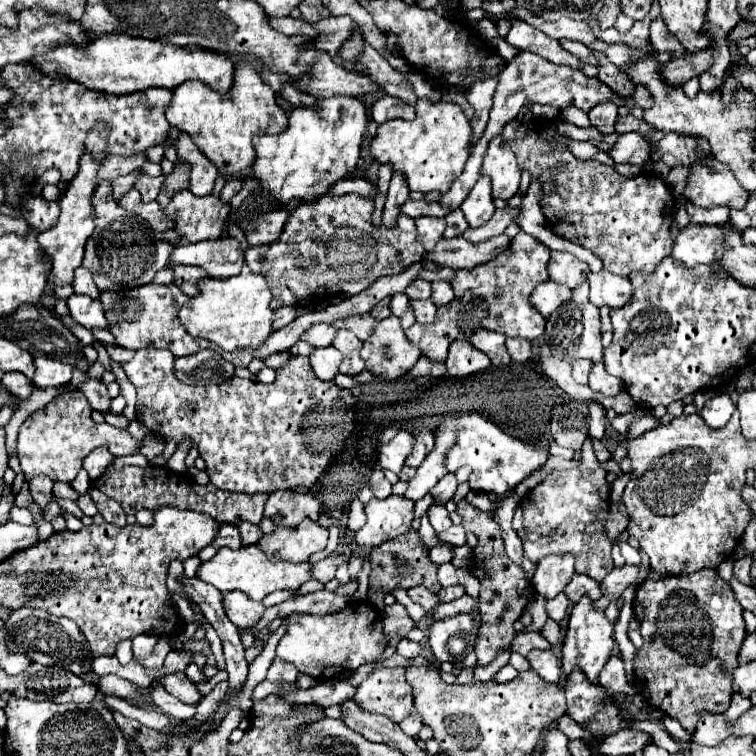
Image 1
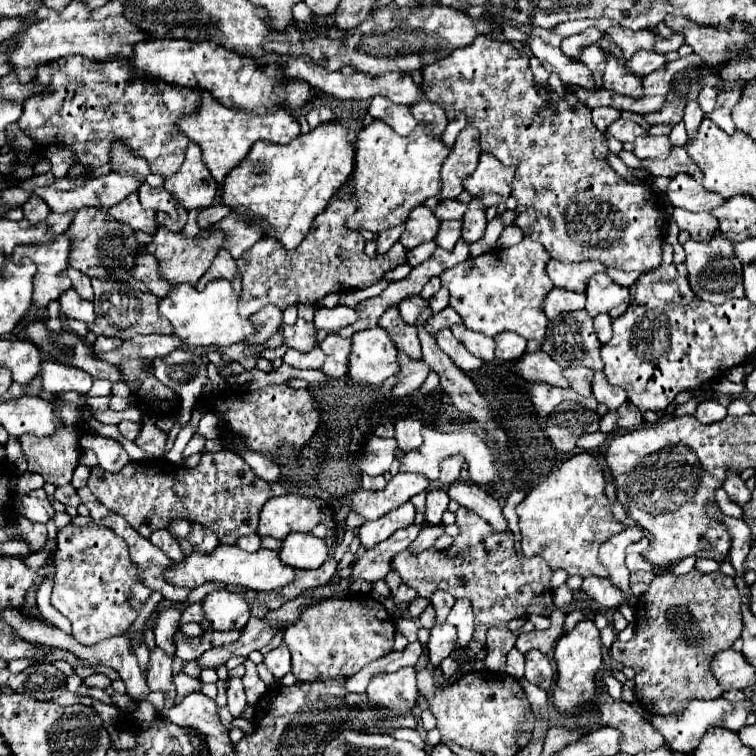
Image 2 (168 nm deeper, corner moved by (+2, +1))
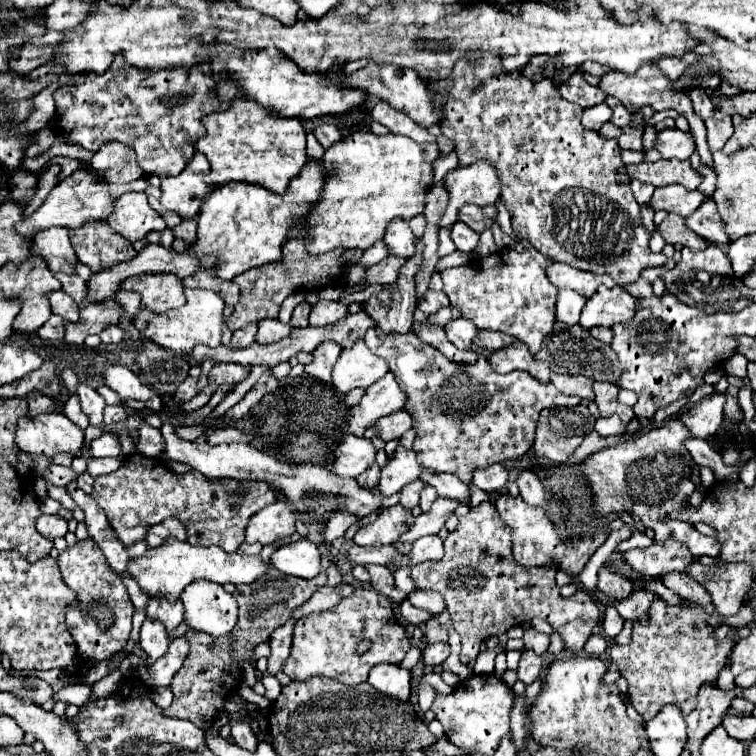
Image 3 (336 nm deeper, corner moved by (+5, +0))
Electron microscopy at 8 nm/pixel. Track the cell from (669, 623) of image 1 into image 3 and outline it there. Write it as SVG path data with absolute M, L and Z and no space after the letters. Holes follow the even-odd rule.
M656 598L650 610L648 624L634 622L632 642L628 646L612 644L612 662L618 664L622 676L628 680L630 704L646 720L654 718L666 704L678 706L682 716L694 710L696 694L704 684L716 684L726 656L734 646L734 632L718 642L714 630L706 624L708 614L702 606L670 606Z

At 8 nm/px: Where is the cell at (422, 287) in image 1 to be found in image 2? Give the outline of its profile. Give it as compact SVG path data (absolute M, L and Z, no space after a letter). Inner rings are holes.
M431 277L431 279L425 283L425 287L423 287L423 291L421 291L421 297L423 297L425 301L429 301L429 299L439 291L439 287L441 287L439 277Z

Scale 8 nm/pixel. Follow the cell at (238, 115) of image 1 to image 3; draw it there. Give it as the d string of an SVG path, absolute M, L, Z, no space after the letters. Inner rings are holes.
M238 98L230 110L208 114L202 118L202 124L206 126L208 136L196 142L196 150L208 158L212 172L226 180L242 180L282 194L308 162L306 130L302 122L298 118L278 118L278 114L262 110L256 102Z

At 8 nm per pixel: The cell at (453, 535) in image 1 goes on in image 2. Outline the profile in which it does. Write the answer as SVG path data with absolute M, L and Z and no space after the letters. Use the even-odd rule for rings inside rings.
M429 525L429 527L423 527L421 533L417 535L417 539L409 545L409 549L411 549L411 551L423 551L423 549L427 549L427 547L433 547L435 541L437 541L443 533L445 533L445 525L437 525L437 527Z

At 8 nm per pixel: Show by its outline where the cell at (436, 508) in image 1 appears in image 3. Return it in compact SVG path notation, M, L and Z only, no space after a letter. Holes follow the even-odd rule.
M424 486L424 490L420 492L420 508L422 508L422 512L428 512L430 510L430 506L432 506L432 502L436 500L436 490L432 488L432 486Z

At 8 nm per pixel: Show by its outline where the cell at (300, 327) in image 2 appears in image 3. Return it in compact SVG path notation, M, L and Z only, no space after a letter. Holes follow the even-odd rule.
M262 320L258 322L258 334L256 334L256 342L258 344L272 344L278 342L282 338L286 338L290 334L292 326L284 324L280 320Z

